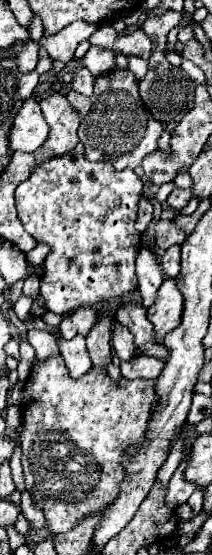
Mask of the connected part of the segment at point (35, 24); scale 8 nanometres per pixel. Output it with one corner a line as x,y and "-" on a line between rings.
33,16
31,18
27,30
29,30
29,36
31,36
33,42
39,42
41,40
41,36
43,36
43,22
39,20
39,16

